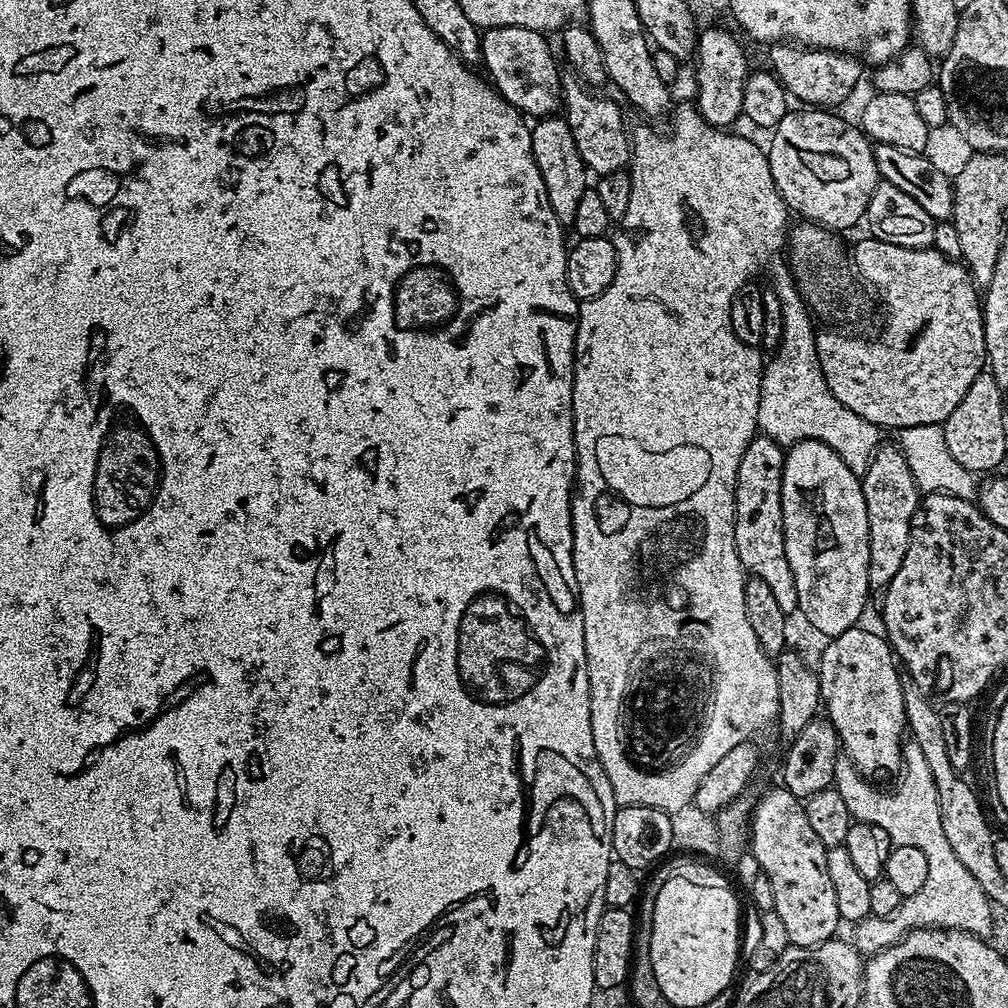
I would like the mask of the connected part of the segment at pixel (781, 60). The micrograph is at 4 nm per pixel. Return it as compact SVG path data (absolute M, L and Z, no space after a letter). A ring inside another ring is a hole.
M781 42L767 49L771 71L782 82L793 101L804 106L825 110L835 109L835 104L844 104L848 95L860 80L862 64L855 55L846 52L828 52L825 48L806 48L791 42Z

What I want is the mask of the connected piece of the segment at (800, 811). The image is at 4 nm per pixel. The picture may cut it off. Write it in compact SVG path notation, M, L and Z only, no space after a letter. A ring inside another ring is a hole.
M782 786L770 789L760 801L757 799L750 821L750 844L751 840L750 856L770 882L774 894L772 907L786 926L789 945L809 948L833 939L842 921L834 885L826 871L828 849L818 842L818 834L810 827L801 800Z

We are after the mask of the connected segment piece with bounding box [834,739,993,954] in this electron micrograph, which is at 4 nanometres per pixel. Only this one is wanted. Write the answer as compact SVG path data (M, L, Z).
M909 739L903 745L904 762L902 771L895 781L896 789L893 792L879 792L875 783L869 782L856 771L856 768L846 758L836 763L836 779L834 786L838 794L842 794L842 802L846 802L846 810L850 810L853 821L862 824L872 824L880 829L885 837L895 846L918 846L922 854L926 854L926 862L930 862L930 874L928 883L918 890L918 894L905 897L901 901L899 910L895 916L868 916L859 921L853 928L854 937L852 943L861 954L875 954L891 944L896 944L902 937L915 928L963 928L965 932L971 932L981 938L991 937L992 934L992 901L978 886L978 881L958 857L954 850L950 850L950 842L946 842L946 834L942 831L942 814L938 806L938 790L934 786L934 778L930 774L930 765L926 763L926 754L918 746L918 742Z

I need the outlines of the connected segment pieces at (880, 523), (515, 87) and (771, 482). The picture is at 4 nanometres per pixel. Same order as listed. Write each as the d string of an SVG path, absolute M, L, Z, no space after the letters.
M888 442L881 443L877 448L875 454L872 456L870 466L866 470L866 474L862 478L864 485L864 497L866 498L866 514L868 515L868 533L870 534L870 574L868 575L868 586L872 590L883 590L888 587L888 584L894 578L894 574L898 574L898 569L902 567L902 558L906 558L906 546L910 546L910 530L912 529L912 519L916 513L916 506L922 499L922 493L917 488L914 482L914 474L910 474L910 465L906 462L906 458L902 454L902 450L895 444L888 444Z
M522 26L486 28L483 29L480 38L480 49L484 59L483 67L488 68L487 75L491 83L504 97L504 101L528 118L550 116L559 113L562 108L562 76L561 73L556 73L556 60L552 57L552 48L548 45L548 40L549 37L545 33L526 30Z
M758 434L746 446L746 454L742 454L742 462L738 462L738 478L736 479L736 517L734 518L734 542L740 566L748 576L757 576L770 586L778 606L784 613L795 613L798 608L798 590L794 586L794 574L790 570L790 562L786 562L786 542L782 526L782 470L784 469L785 449L769 436Z

